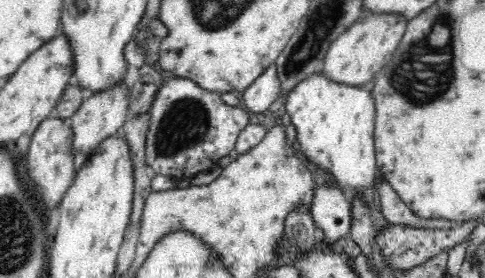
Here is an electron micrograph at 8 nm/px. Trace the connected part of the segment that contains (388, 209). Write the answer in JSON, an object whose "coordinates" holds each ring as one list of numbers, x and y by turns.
{"coordinates":[[385,182,377,184,379,195,376,199,380,207,380,212,391,224,407,225,413,228,435,228,452,229,458,222,441,218,419,218,410,208,405,206,401,197,395,193,395,190]]}

